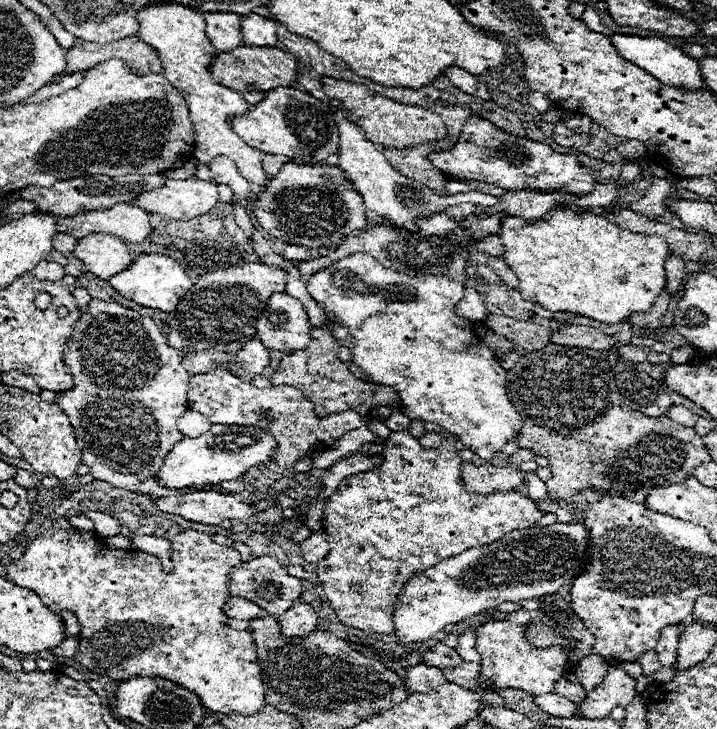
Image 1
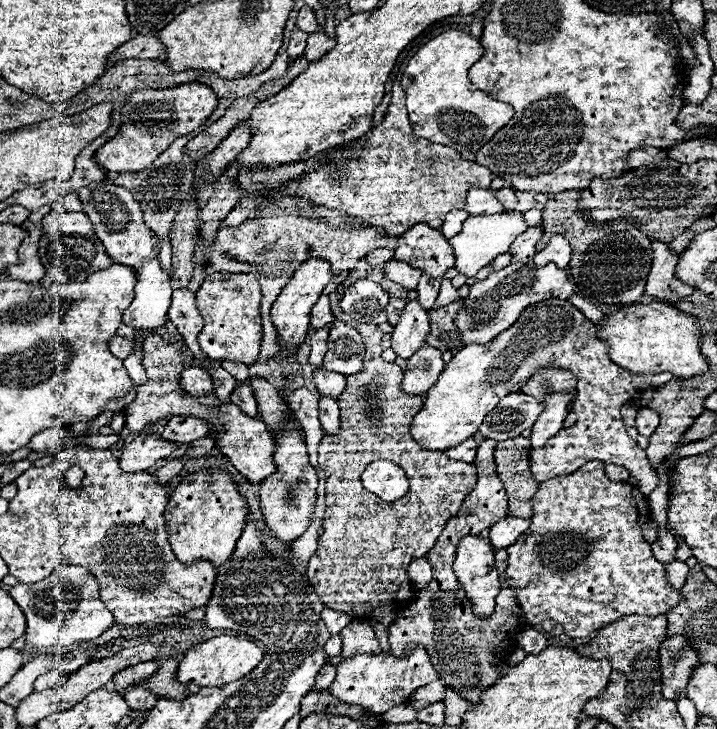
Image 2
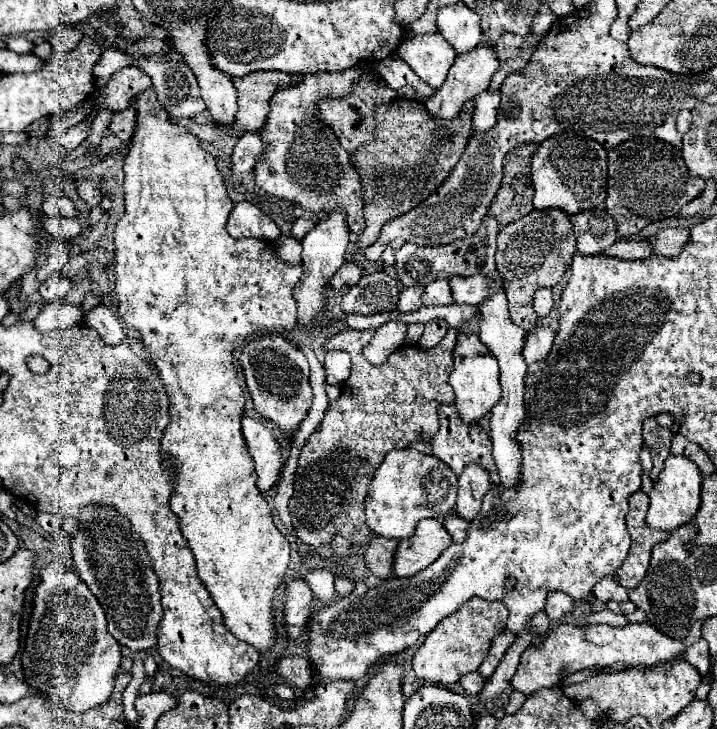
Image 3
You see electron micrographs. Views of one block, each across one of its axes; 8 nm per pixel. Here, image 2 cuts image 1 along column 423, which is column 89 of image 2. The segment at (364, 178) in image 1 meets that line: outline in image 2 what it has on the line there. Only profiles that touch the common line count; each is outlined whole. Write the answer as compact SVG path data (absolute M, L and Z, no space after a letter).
M108 180L92 182L78 190L78 198L84 206L84 212L94 222L94 232L102 240L108 256L114 262L128 264L136 270L138 282L134 290L134 300L124 312L124 324L132 328L142 328L144 332L160 330L166 324L168 310L172 304L172 288L170 276L158 264L158 240L150 228L144 224L144 214L140 204L134 200L130 192L120 186L108 184Z

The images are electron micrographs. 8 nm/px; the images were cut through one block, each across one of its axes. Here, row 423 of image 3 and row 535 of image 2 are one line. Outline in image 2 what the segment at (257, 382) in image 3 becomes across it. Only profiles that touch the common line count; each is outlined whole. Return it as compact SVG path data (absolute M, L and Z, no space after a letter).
M290 416L286 430L276 434L276 450L274 462L278 472L268 476L260 484L260 502L262 502L262 516L270 532L282 542L298 540L304 530L308 530L316 506L316 486L318 476L312 464L308 462L308 452L304 448L304 432L300 432L300 424L296 424Z

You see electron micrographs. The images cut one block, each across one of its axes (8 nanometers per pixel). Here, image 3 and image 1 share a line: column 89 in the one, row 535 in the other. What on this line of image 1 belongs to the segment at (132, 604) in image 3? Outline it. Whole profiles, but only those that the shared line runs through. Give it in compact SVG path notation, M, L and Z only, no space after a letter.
M550 524L546 528L530 526L514 530L502 540L496 540L494 544L464 550L462 554L442 560L440 564L424 572L412 574L408 584L404 584L400 602L396 602L394 634L400 642L424 642L432 638L436 632L444 630L444 626L466 620L502 602L520 602L526 598L556 594L562 586L568 586L574 580L574 576L580 572L586 560L588 560L588 532L582 524Z

